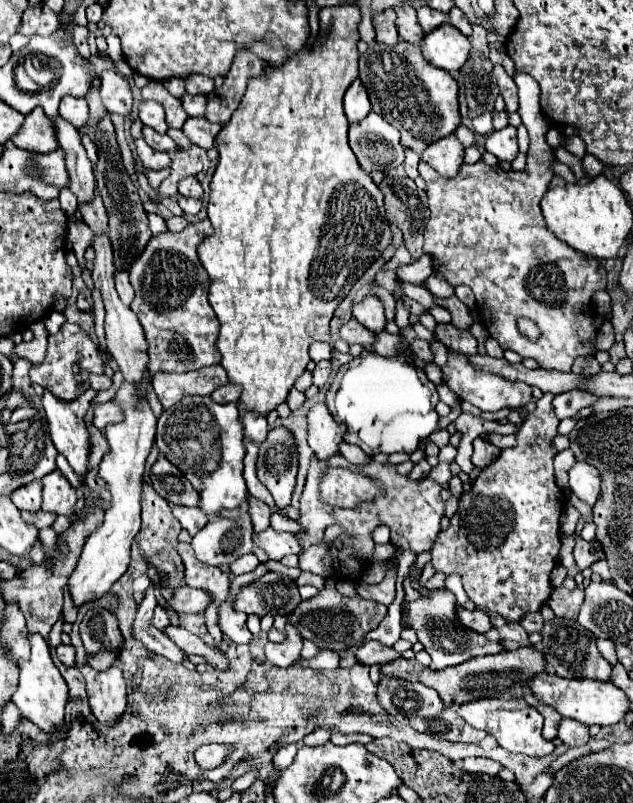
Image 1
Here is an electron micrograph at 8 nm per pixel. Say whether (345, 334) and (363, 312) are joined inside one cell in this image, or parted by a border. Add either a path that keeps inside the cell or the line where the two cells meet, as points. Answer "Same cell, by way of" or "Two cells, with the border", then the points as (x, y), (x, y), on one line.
Two cells, with the border (351, 317), (354, 317), (359, 323), (362, 323), (362, 326), (365, 326), (368, 330), (374, 331), (374, 334), (377, 335)

